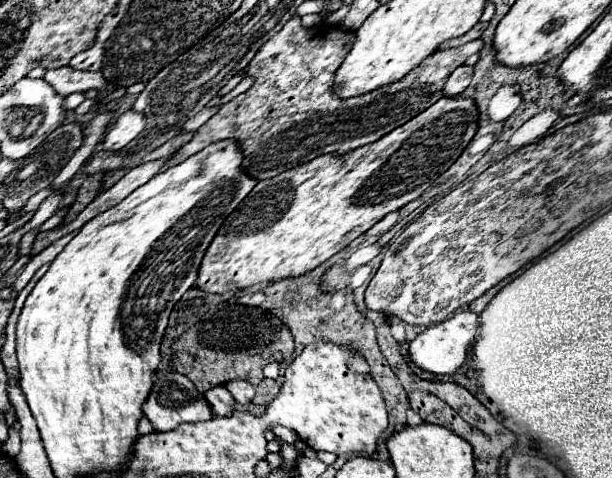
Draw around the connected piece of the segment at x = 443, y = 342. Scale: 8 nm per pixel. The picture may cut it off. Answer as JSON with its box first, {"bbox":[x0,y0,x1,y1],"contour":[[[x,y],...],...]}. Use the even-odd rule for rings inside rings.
{"bbox":[410,311,478,375],"contour":[[[460,311],[454,317],[450,317],[448,321],[428,327],[414,341],[410,341],[410,359],[420,369],[430,371],[434,375],[452,375],[464,365],[466,355],[468,355],[468,347],[472,345],[476,333],[478,333],[478,315],[470,313],[470,311]]]}

